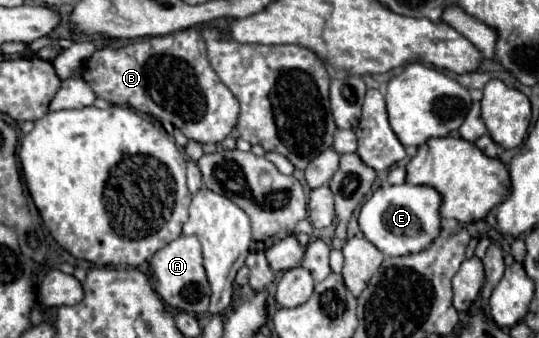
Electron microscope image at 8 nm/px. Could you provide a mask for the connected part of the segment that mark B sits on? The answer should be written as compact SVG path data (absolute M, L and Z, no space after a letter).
M194 28L180 30L180 32L168 34L168 36L134 40L134 42L128 42L118 48L112 48L112 46L100 48L84 62L82 78L90 84L90 88L96 92L98 98L104 98L104 100L108 100L112 104L120 104L120 106L132 106L132 108L152 114L152 116L164 114L164 118L168 118L186 138L202 142L202 144L222 142L238 122L240 104L234 98L234 94L216 76L214 68L208 62L206 44L204 44L200 32Z

